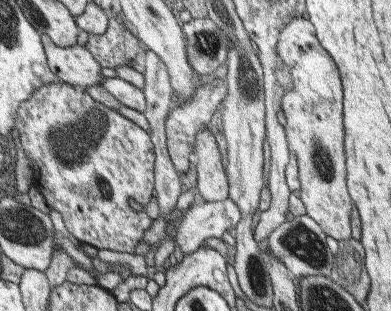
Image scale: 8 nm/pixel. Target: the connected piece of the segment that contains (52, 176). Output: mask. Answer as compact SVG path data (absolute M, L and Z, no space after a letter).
M61 80L58 83L49 83L41 87L28 101L24 101L19 109L17 117L16 130L20 131L20 139L24 146L28 157L33 161L33 168L35 169L35 185L38 186L40 193L46 198L46 203L50 209L58 212L63 217L65 227L69 230L78 241L87 243L98 250L114 250L122 253L136 253L138 243L142 241L148 230L152 228L152 219L148 213L144 213L142 207L150 203L155 198L156 192L156 178L155 178L155 163L157 155L155 152L155 145L152 141L151 135L143 127L140 127L135 121L124 117L123 114L117 110L111 109L108 106L96 101L86 89L76 87L70 83Z

